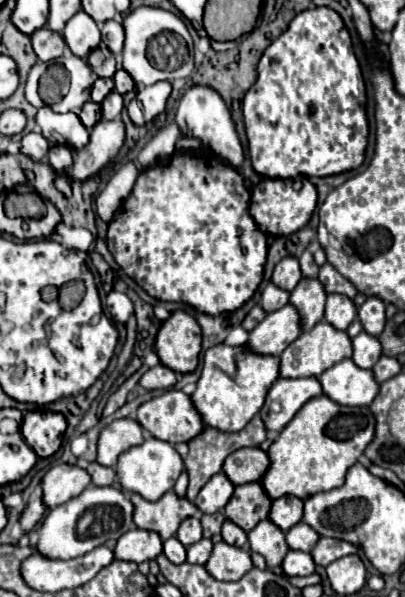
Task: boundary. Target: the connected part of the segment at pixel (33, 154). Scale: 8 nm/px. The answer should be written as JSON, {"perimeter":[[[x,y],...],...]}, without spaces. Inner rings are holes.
{"perimeter":[[[28,133],[22,137],[22,153],[32,161],[40,161],[48,153],[48,141],[38,133]]]}

